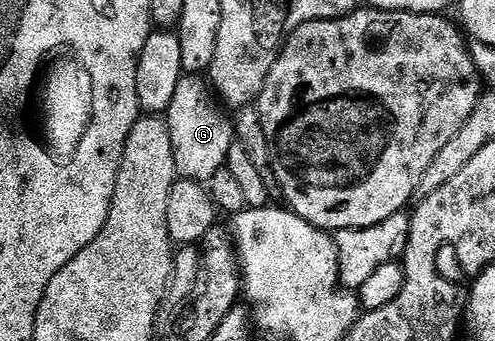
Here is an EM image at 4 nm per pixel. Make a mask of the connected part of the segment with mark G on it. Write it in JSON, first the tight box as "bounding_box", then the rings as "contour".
{"bounding_box":[167,76,235,183],"contour":[[[181,76],[179,87],[175,87],[175,95],[171,99],[167,120],[175,167],[184,180],[208,183],[215,171],[226,168],[229,152],[235,144],[235,134],[233,121],[225,118],[220,108],[222,106],[215,100],[210,82],[204,76]]]}

